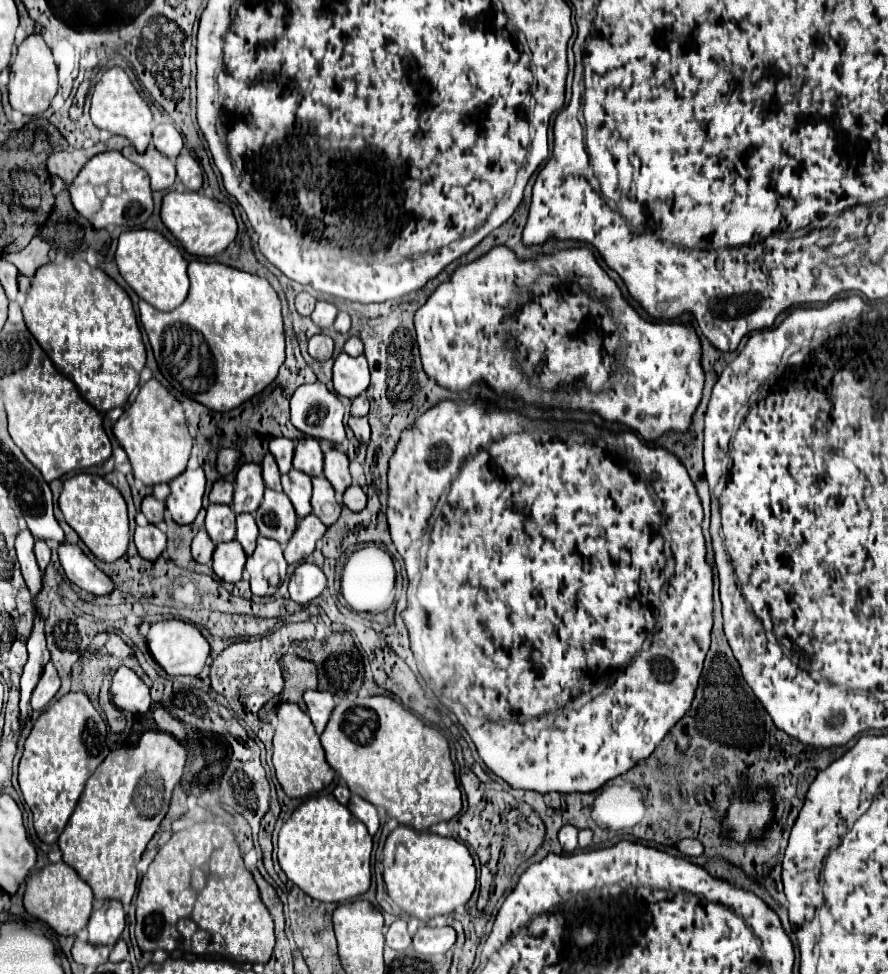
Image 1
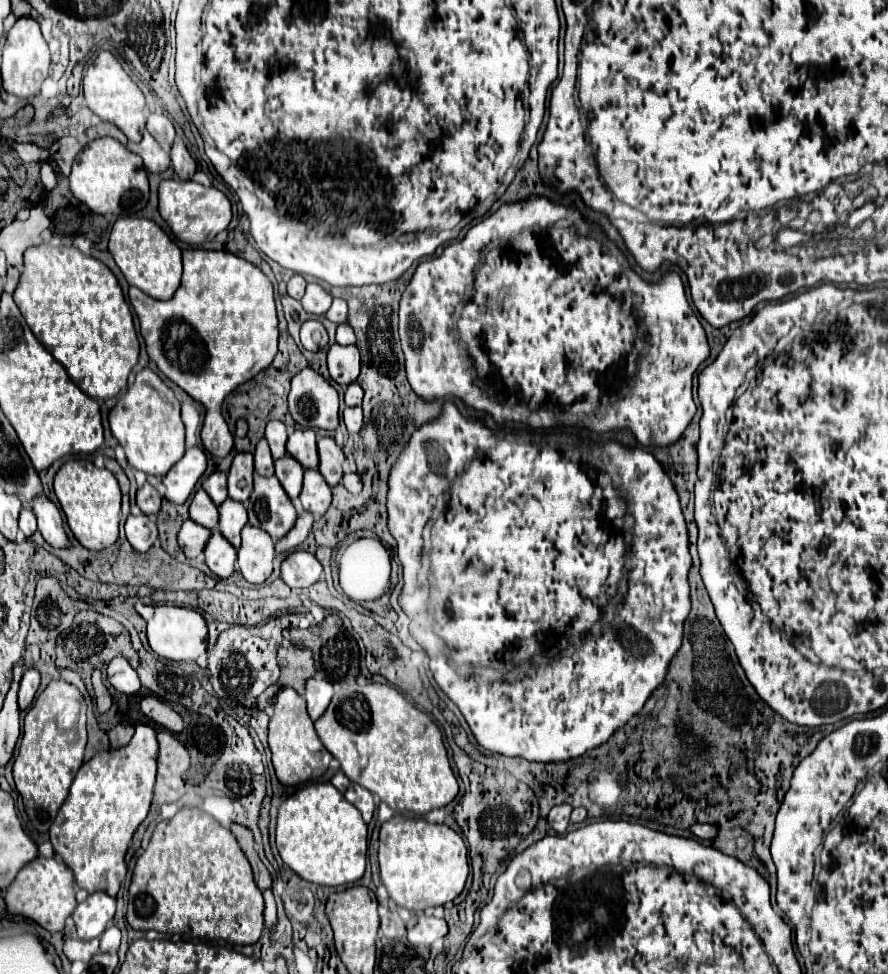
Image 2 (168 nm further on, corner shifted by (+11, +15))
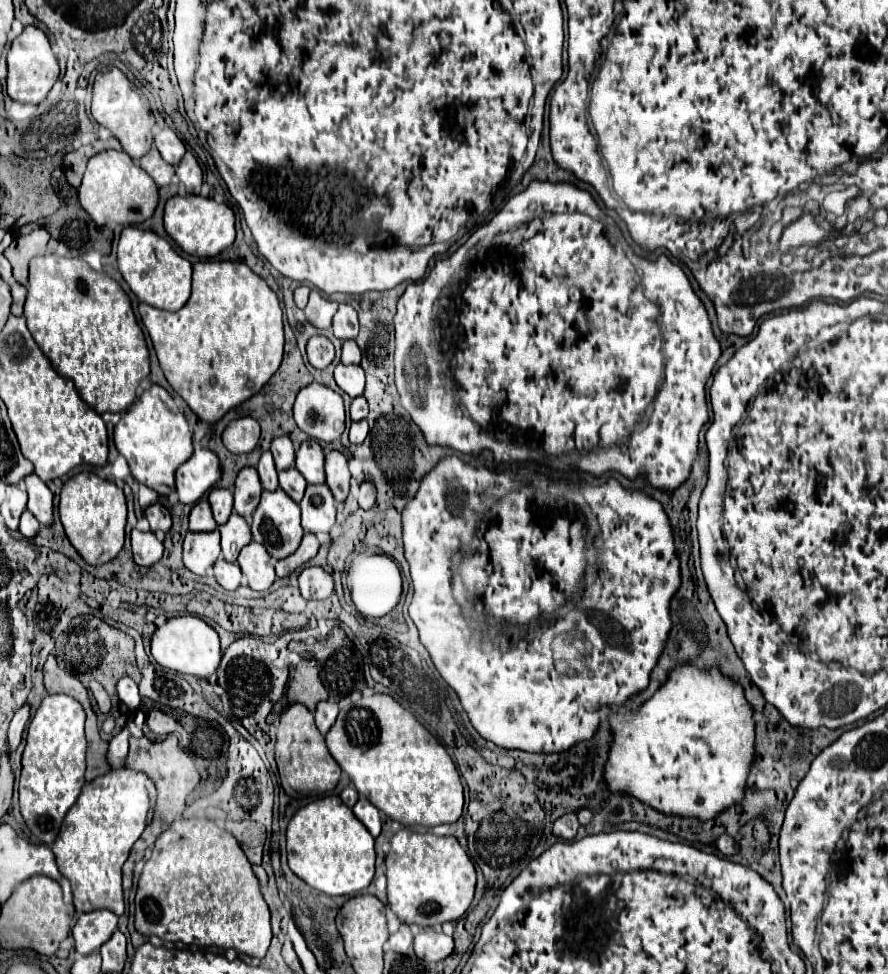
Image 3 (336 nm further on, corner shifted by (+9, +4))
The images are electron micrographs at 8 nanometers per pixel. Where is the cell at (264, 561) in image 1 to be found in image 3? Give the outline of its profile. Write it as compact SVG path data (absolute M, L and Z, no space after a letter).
M259 542L247 544L239 554L239 566L247 580L247 586L257 592L269 590L269 586L275 582L275 566L267 550Z

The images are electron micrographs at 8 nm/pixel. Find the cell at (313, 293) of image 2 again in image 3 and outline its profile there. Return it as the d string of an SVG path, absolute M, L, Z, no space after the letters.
M311 290L309 294L309 302L305 308L305 316L307 320L319 328L319 330L327 330L331 326L331 318L337 312L337 302L325 298L321 292Z

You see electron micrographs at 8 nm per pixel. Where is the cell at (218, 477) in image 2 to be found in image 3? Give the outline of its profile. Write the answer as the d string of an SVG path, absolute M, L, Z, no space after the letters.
M213 488L209 492L209 504L217 524L223 524L233 510L233 494L227 488Z

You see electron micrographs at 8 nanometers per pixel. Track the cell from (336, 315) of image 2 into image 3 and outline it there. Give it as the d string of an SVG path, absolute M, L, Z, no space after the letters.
M339 304L339 310L333 316L333 334L339 340L349 340L355 338L357 332L359 332L357 312L349 304Z

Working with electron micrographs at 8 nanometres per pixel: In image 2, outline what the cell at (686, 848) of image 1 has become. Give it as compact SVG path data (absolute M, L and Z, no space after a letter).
M697 823L691 827L691 833L697 835L699 839L715 839L717 837L717 827L709 823Z

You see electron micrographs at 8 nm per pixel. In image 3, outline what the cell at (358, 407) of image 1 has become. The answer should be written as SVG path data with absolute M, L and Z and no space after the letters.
M363 396L353 398L353 402L351 402L351 420L353 422L359 422L365 416L367 416L367 400Z

